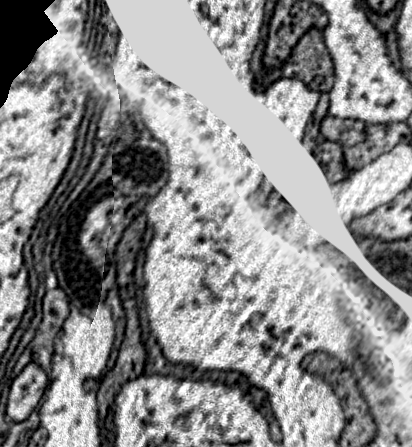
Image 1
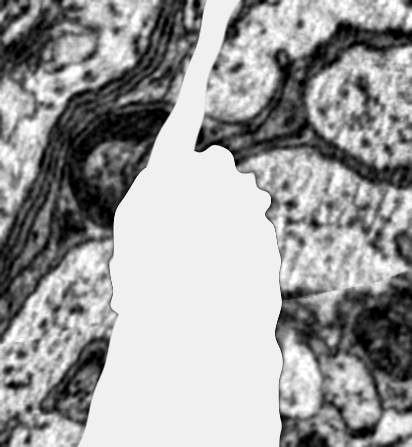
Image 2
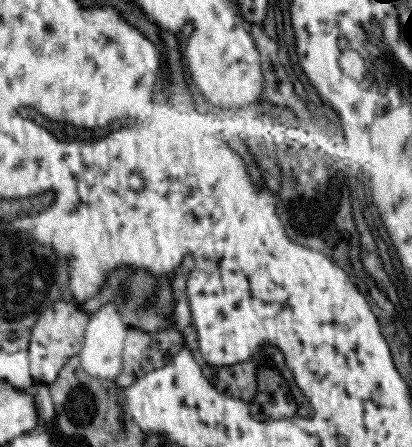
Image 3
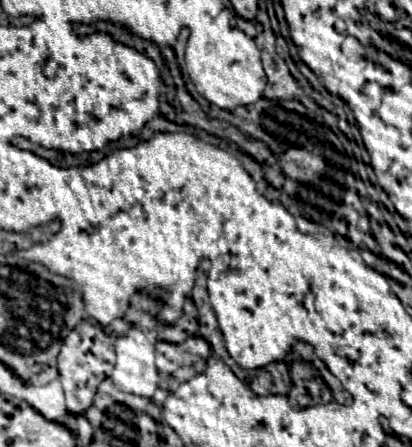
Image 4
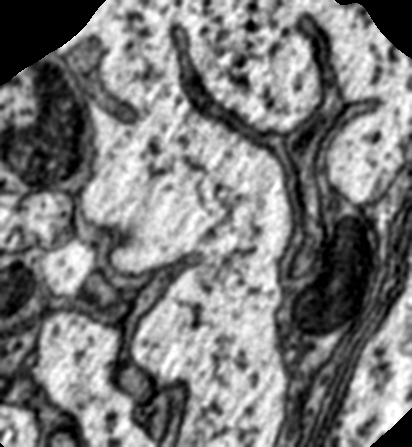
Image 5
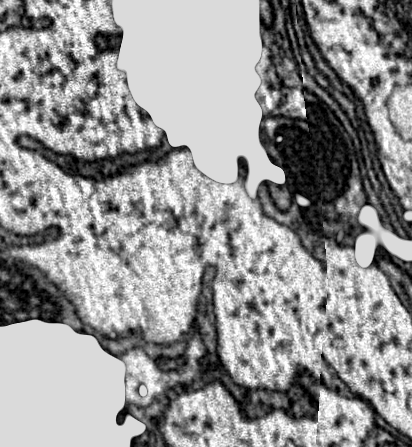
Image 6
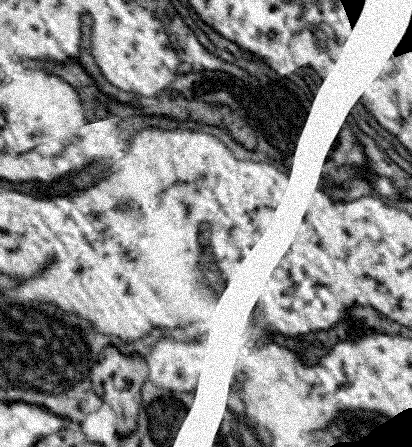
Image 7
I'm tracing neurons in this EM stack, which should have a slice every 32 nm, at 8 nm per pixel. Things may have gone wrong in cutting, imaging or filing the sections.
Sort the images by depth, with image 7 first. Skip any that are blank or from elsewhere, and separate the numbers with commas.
7, 6, 5, 4, 3, 2, 1

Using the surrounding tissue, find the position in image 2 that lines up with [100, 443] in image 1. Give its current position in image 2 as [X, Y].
[329, 34]

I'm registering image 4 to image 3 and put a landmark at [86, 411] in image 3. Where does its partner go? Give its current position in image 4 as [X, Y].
[126, 428]

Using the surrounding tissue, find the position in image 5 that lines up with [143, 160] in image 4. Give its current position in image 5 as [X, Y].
[240, 148]

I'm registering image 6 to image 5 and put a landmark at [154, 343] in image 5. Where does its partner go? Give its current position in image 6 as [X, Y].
[247, 358]

